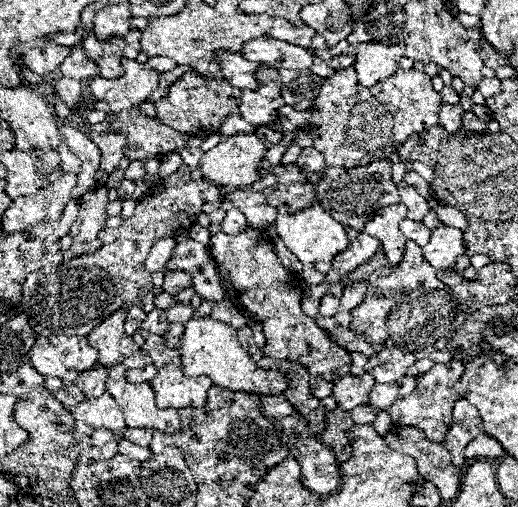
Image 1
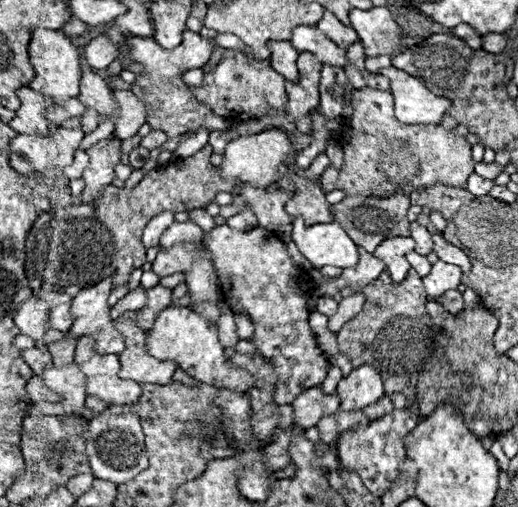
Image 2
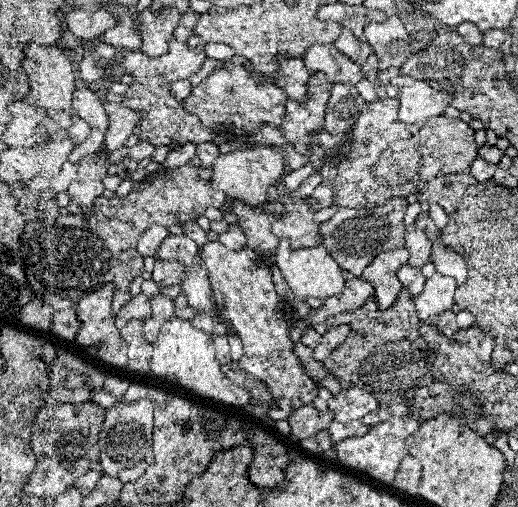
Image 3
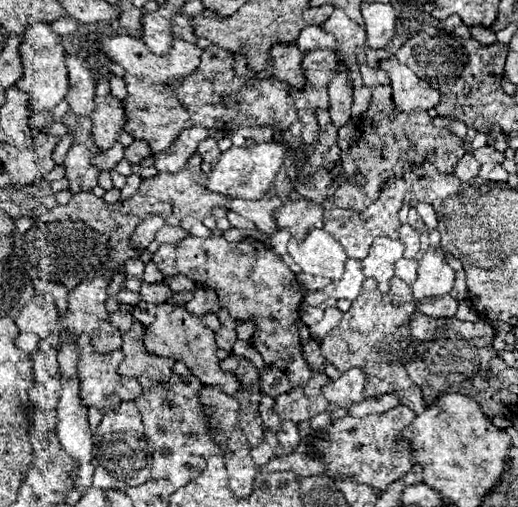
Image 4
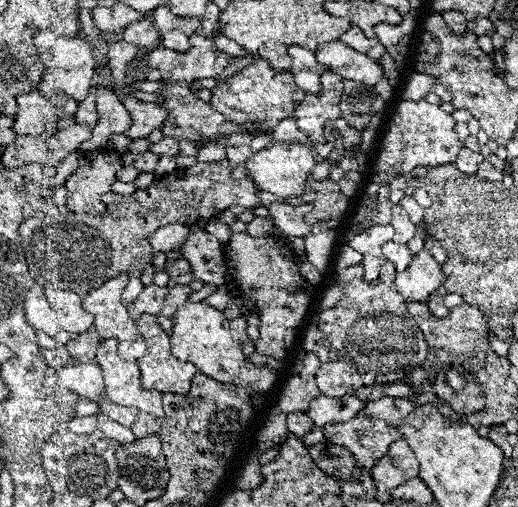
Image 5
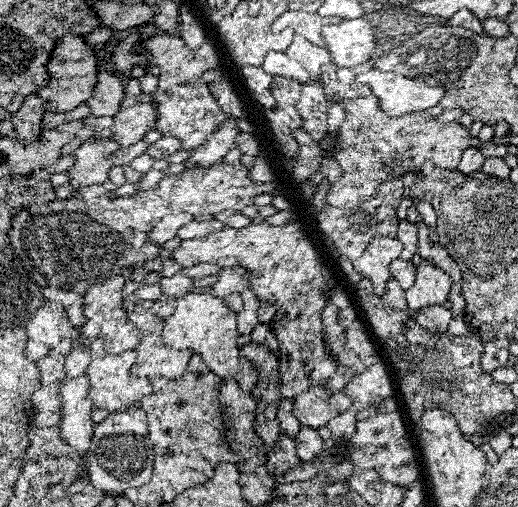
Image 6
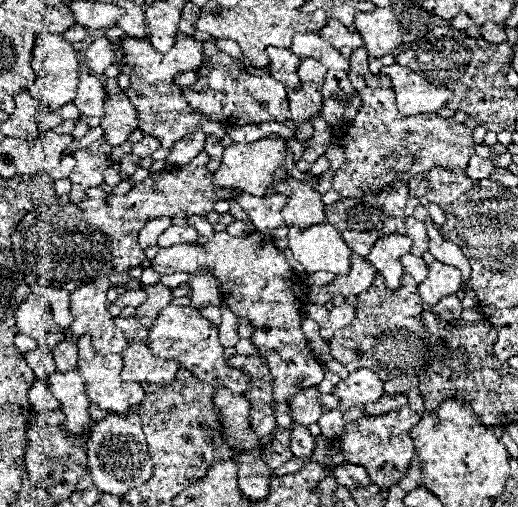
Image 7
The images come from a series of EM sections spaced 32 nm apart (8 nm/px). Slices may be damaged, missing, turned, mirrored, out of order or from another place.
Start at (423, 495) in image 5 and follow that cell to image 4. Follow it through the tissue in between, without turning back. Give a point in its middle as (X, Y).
(421, 496)

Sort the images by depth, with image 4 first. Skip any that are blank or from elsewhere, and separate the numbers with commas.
4, 6, 7, 2, 3, 1, 5

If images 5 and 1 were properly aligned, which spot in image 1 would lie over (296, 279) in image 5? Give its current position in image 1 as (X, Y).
(281, 271)

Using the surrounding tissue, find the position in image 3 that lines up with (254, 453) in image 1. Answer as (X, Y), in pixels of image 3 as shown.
(215, 429)

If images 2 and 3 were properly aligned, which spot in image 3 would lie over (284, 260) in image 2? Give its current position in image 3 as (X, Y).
(270, 288)

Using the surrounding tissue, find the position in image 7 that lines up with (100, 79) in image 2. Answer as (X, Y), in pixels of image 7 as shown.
(97, 82)

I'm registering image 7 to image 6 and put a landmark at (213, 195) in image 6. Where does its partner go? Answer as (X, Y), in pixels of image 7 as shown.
(184, 198)

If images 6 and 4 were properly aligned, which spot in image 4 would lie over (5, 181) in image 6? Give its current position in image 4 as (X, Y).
(7, 188)

